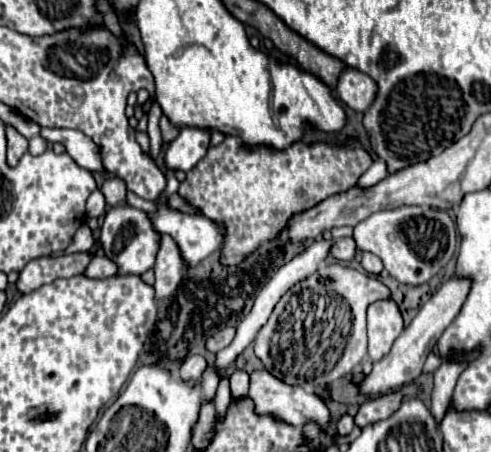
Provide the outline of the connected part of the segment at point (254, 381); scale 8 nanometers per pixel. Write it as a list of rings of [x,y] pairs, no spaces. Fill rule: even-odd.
[[[266,369],[250,373],[250,391],[248,391],[248,395],[252,397],[252,401],[256,405],[256,413],[260,413],[260,415],[270,413],[270,415],[274,415],[274,417],[278,417],[278,419],[282,419],[290,425],[296,425],[296,427],[302,427],[306,423],[318,423],[320,427],[328,427],[328,425],[336,423],[336,429],[338,429],[340,435],[348,435],[354,429],[354,419],[348,413],[342,413],[340,417],[334,419],[334,415],[330,413],[330,409],[324,405],[324,401],[318,395],[306,391],[300,385],[288,385],[282,379],[270,375]]]

